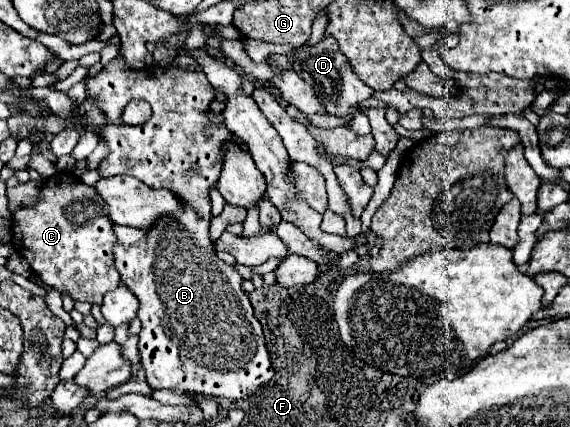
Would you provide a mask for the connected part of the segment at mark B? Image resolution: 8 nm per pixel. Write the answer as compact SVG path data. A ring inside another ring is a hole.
M116 56L102 72L98 72L96 76L86 76L86 98L92 98L96 102L96 106L104 112L106 116L106 124L100 130L100 138L104 138L104 142L108 144L108 154L102 158L98 172L102 178L110 178L110 176L118 176L118 174L128 174L138 178L140 182L144 182L146 186L152 188L166 188L172 190L176 194L180 194L186 202L184 202L184 210L180 210L180 214L172 214L172 218L162 218L160 222L156 222L156 226L150 226L146 232L146 238L134 244L124 246L122 242L116 242L114 246L114 258L116 258L116 268L120 272L122 282L134 292L134 296L140 300L140 308L138 308L138 318L142 320L142 330L140 330L140 342L138 342L138 350L140 350L140 358L144 364L144 372L146 372L146 382L150 384L150 388L166 388L166 390L174 390L174 392L186 392L186 394L196 394L196 396L224 396L230 400L236 398L244 398L248 394L252 394L258 386L266 384L272 376L274 370L270 366L270 356L264 344L264 334L262 334L262 326L260 322L254 318L254 310L252 304L246 296L246 292L242 290L242 276L236 272L234 266L228 266L226 262L222 262L216 256L214 244L210 240L210 220L212 220L212 212L210 212L210 190L216 186L220 170L222 170L222 160L224 160L224 150L228 142L240 142L230 130L224 130L224 120L220 116L208 116L210 112L210 102L214 100L214 90L208 86L208 80L204 78L204 72L196 72L190 68L148 68L148 70L132 70L130 66L124 66L124 62L120 62L120 56ZM130 100L146 100L152 106L152 118L144 124L138 126L128 126L122 122L122 112L126 108L126 104Z

